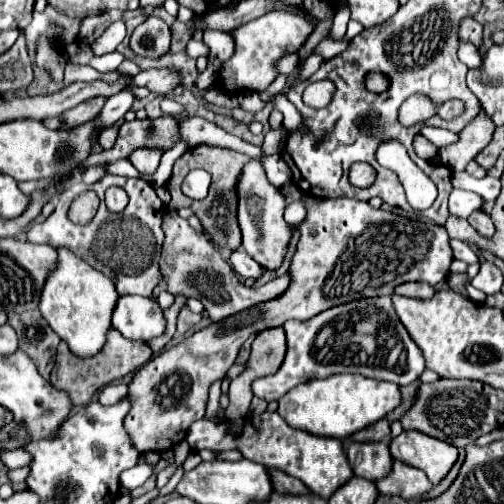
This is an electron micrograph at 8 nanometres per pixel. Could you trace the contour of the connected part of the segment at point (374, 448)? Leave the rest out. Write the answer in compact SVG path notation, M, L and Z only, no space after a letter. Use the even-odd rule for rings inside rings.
M353 442L347 448L347 456L351 462L351 468L355 476L365 480L381 480L383 476L389 476L393 456L389 452L387 442Z

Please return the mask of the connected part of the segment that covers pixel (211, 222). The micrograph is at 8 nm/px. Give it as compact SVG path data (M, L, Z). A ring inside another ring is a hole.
M195 146L189 148L175 164L173 164L173 176L167 182L167 190L171 194L171 202L167 204L167 208L171 208L173 212L177 212L179 208L191 208L195 212L195 216L201 220L205 232L209 234L211 242L221 248L223 252L231 252L235 248L239 248L241 244L241 232L237 226L237 196L235 196L235 180L243 168L243 164L249 160L249 156L229 150L229 148L219 148L219 146ZM195 168L203 168L211 174L211 186L209 186L209 194L203 200L191 200L187 196L183 196L181 192L181 182L183 178L189 174L189 170Z

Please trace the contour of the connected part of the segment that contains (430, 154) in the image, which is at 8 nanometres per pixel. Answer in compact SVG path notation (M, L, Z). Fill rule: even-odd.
M417 134L417 136L415 136L413 146L415 146L417 156L421 156L421 158L425 158L425 160L433 160L433 158L437 158L437 156L439 156L439 148L437 148L435 144L427 142L427 138L425 138L425 136L419 136L419 134Z

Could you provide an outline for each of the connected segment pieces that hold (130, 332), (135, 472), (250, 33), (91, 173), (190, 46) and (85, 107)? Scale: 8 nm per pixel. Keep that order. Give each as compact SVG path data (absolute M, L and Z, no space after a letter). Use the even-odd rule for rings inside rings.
M121 296L113 310L113 328L129 340L149 342L165 334L167 320L153 298Z
M137 464L135 468L129 468L127 472L123 472L119 476L119 482L123 488L131 488L131 490L139 488L153 474L153 470L155 470L155 466L151 466L151 464Z
M273 12L265 14L261 18L255 18L237 30L233 30L235 38L235 52L233 56L223 64L221 74L217 76L217 84L223 90L235 92L235 90L265 90L277 76L273 64L277 58L289 52L299 52L307 36L313 32L317 18L309 18L309 22L303 20L303 16L293 14L293 12Z
M97 164L97 166L91 166L83 172L83 182L85 184L93 184L95 180L101 180L103 176L107 174L107 164Z
M191 38L191 40L187 42L187 54L189 54L191 58L199 58L199 56L207 56L209 50L207 50L207 46L205 46L203 42Z
M91 98L91 100L87 100L87 102L71 108L69 112L63 112L63 116L59 116L59 118L61 118L61 122L67 124L67 126L79 126L79 124L83 124L83 122L93 120L93 118L101 112L103 104L105 104L105 98Z

